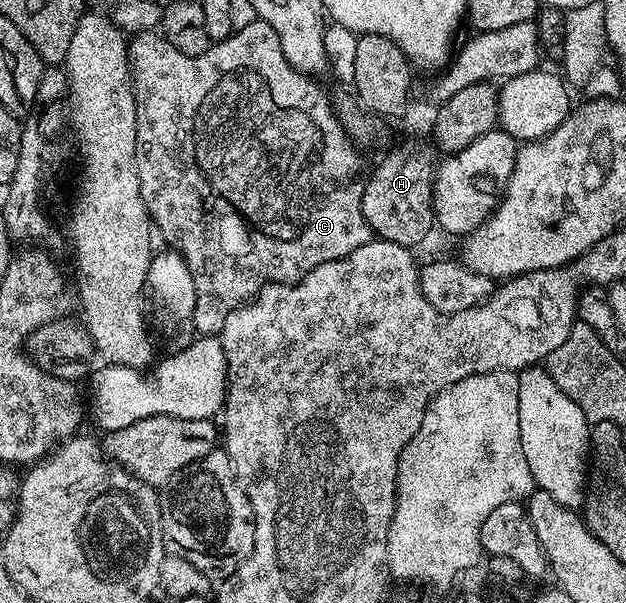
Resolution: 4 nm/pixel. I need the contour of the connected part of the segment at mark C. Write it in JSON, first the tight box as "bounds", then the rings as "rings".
{"bounds":[127,18,373,337],"rings":[[[256,18],[253,22],[249,22],[249,26],[237,28],[231,35],[226,36],[223,40],[216,40],[205,50],[204,53],[197,54],[196,57],[190,57],[187,54],[175,49],[166,38],[158,31],[140,32],[132,35],[129,40],[127,50],[129,54],[129,62],[131,63],[131,81],[135,87],[135,105],[137,106],[137,146],[135,147],[135,165],[137,166],[137,178],[141,186],[141,198],[145,202],[145,210],[151,215],[152,225],[168,240],[170,247],[178,252],[183,260],[187,263],[189,274],[193,278],[193,290],[195,291],[195,305],[193,306],[193,326],[196,333],[200,337],[212,336],[222,333],[225,326],[225,318],[229,318],[229,314],[233,314],[233,310],[237,310],[249,300],[254,300],[258,296],[260,290],[266,284],[294,284],[295,281],[301,279],[305,274],[309,274],[309,270],[313,270],[317,266],[321,266],[321,262],[333,262],[337,258],[345,258],[345,254],[353,254],[353,250],[357,250],[357,246],[365,246],[373,239],[371,228],[367,225],[365,218],[362,216],[361,200],[362,190],[365,181],[365,169],[363,170],[363,156],[355,149],[352,137],[343,126],[342,119],[331,109],[331,100],[323,93],[323,88],[319,85],[320,81],[316,77],[308,76],[306,72],[298,72],[292,64],[285,58],[285,54],[281,50],[281,42],[277,38],[277,30],[273,30],[273,26],[269,26],[269,22]]]}

